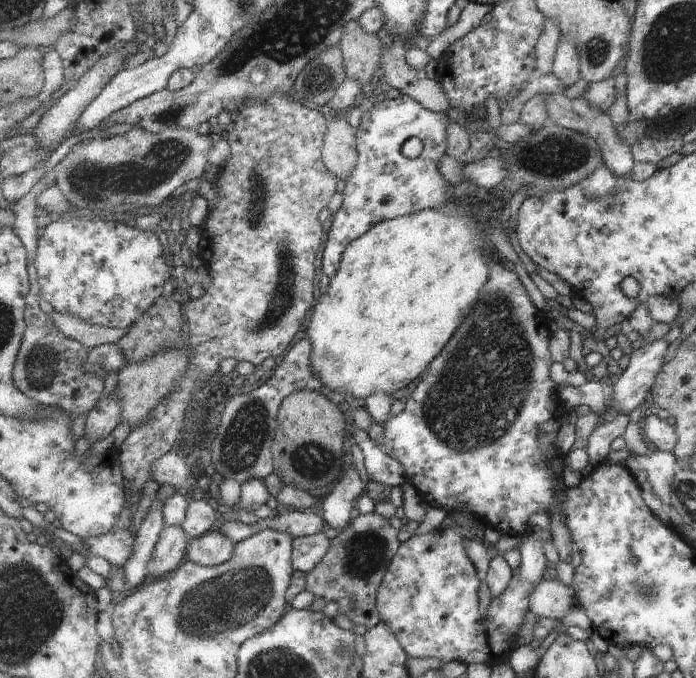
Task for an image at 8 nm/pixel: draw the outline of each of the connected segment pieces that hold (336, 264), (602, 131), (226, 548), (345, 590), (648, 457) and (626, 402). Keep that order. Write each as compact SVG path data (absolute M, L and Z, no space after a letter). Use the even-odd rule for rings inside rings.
M407 95L397 100L382 99L375 103L370 112L366 112L362 126L357 129L360 152L358 167L354 170L352 178L347 181L347 187L343 191L345 201L335 214L329 246L326 246L326 276L334 280L342 268L346 250L386 220L411 216L427 209L448 210L456 214L458 204L454 200L453 186L441 172L442 158L446 157L449 150L449 129L450 118L447 113L427 110L420 102ZM410 138L419 138L425 146L423 153L414 160L408 158L402 150Z
M563 93L546 94L546 108L548 108L550 114L550 122L568 129L578 130L578 132L594 138L596 144L600 146L604 165L613 172L614 176L631 174L635 165L631 148L618 136L616 126L613 125L606 111L600 110L598 106L590 106L590 102L586 102L586 98L572 99Z
M221 529L213 531L202 538L190 539L187 560L206 567L224 565L237 556L238 544L230 534L222 534Z
M378 512L360 515L351 526L346 526L344 530L333 535L332 549L318 568L309 573L306 590L312 592L316 598L324 598L327 603L337 602L340 606L339 614L348 616L356 626L365 626L368 631L376 628L382 623L382 614L377 606L378 592L386 580L393 558L403 546L398 532L399 528L393 526L392 520Z
M667 451L648 452L647 454L634 454L626 460L624 466L636 474L638 470L645 470L648 474L648 482L652 486L652 492L660 498L660 501L669 506L672 480L677 474L678 461L673 453Z
M662 338L632 351L628 368L620 373L619 379L612 385L612 398L606 404L612 412L630 416L637 406L644 403L664 366L668 347L668 342Z

